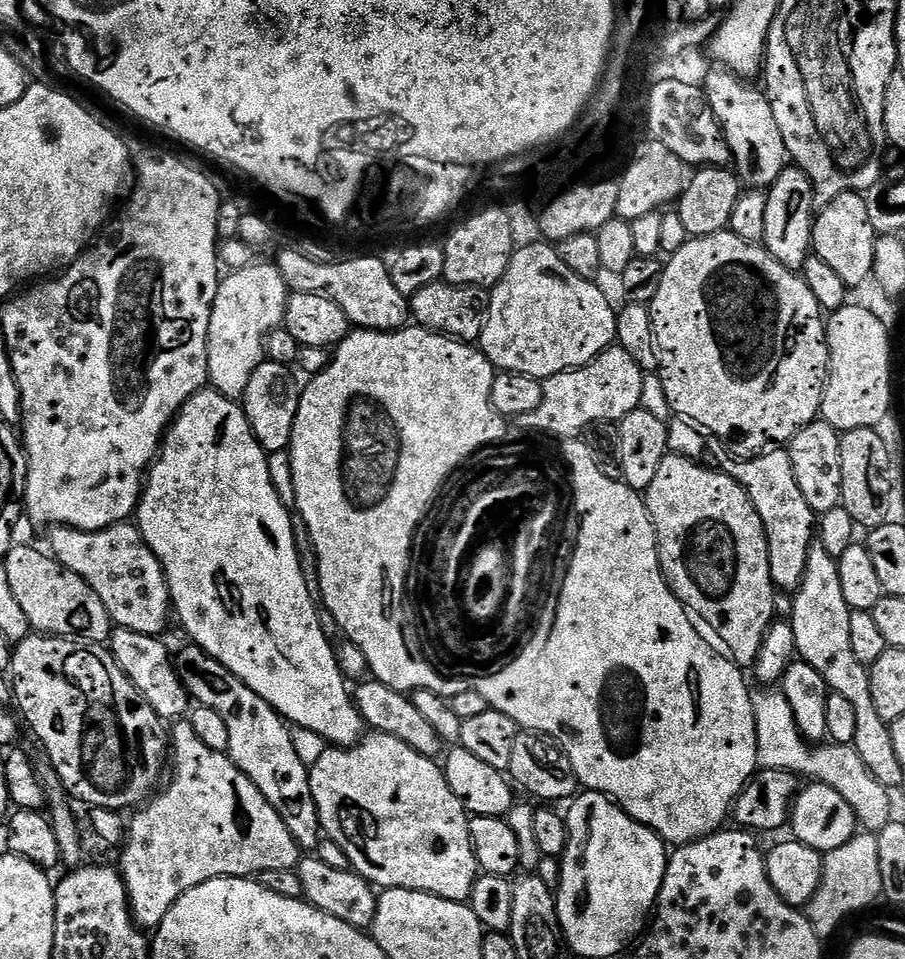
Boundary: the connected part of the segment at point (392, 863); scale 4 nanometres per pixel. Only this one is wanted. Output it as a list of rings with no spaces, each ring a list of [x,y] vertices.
[[[369,731],[367,734],[361,736],[355,744],[349,744],[347,746],[328,746],[325,747],[325,749],[325,752],[317,758],[316,765],[314,763],[311,765],[308,774],[310,778],[310,790],[316,803],[323,835],[327,837],[327,839],[335,842],[338,846],[342,846],[346,858],[350,858],[352,871],[356,872],[362,879],[367,880],[369,884],[380,890],[386,888],[401,888],[402,890],[414,890],[415,892],[434,894],[447,900],[467,901],[473,882],[476,881],[478,875],[476,855],[472,850],[472,843],[470,842],[470,836],[468,834],[468,821],[470,816],[464,811],[462,802],[451,792],[450,786],[444,778],[441,765],[437,763],[435,759],[418,754],[413,748],[406,746],[406,742],[402,742],[390,734],[382,734],[381,732],[374,731]]]

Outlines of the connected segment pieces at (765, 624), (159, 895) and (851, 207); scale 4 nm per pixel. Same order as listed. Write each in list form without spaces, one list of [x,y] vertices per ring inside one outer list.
[[[669,454],[664,457],[662,466],[658,466],[658,474],[654,474],[654,482],[650,482],[643,497],[648,507],[648,517],[654,526],[660,569],[665,584],[672,588],[673,597],[728,647],[727,655],[734,663],[751,665],[758,658],[758,650],[766,638],[768,627],[777,619],[778,589],[772,583],[770,574],[766,530],[746,490],[742,490],[738,481],[725,472],[687,460],[685,456]]]
[[[180,722],[173,732],[170,732],[170,760],[176,765],[172,768],[172,781],[161,787],[141,807],[139,810],[131,813],[130,819],[126,824],[126,835],[122,841],[122,849],[124,853],[120,856],[120,864],[118,863],[118,871],[124,877],[124,889],[128,891],[128,907],[132,914],[132,919],[141,929],[152,930],[157,924],[162,922],[162,918],[170,910],[170,906],[174,906],[174,902],[182,894],[186,894],[186,890],[190,890],[194,886],[202,886],[202,882],[213,880],[214,878],[226,878],[227,876],[239,876],[241,878],[259,877],[259,872],[284,872],[295,869],[296,865],[302,859],[302,852],[297,847],[296,839],[290,834],[290,830],[286,830],[286,826],[282,822],[282,818],[272,807],[266,802],[266,798],[262,798],[262,794],[250,782],[250,778],[246,778],[236,769],[236,765],[223,752],[212,752],[205,744],[200,741],[198,734],[194,734],[191,723]]]
[[[846,192],[815,213],[812,222],[812,252],[822,258],[842,278],[850,290],[869,283],[874,266],[874,246],[878,233],[870,224],[865,197],[858,192]]]

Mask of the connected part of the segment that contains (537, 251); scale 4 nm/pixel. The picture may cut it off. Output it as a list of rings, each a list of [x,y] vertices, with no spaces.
[[[539,243],[528,244],[525,248],[517,247],[513,251],[506,274],[502,274],[487,297],[484,329],[478,347],[493,368],[501,372],[526,374],[543,382],[554,374],[586,366],[598,354],[613,347],[617,309],[612,308],[607,294],[599,288],[599,283],[578,278],[578,274],[565,266],[559,251],[551,243]]]

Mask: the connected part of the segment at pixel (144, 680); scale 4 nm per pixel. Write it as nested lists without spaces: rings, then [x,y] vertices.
[[[116,628],[115,631],[113,631],[110,636],[110,645],[112,644],[111,659],[114,661],[114,663],[118,665],[118,667],[120,668],[120,671],[123,672],[125,680],[127,680],[128,683],[131,684],[132,687],[136,689],[140,699],[143,700],[144,703],[147,704],[148,707],[152,709],[152,713],[155,716],[159,716],[161,721],[168,722],[168,720],[172,720],[172,719],[173,719],[172,721],[175,721],[177,718],[180,718],[180,717],[175,718],[175,716],[182,715],[184,711],[185,711],[184,712],[184,715],[185,715],[185,713],[189,711],[190,697],[187,690],[185,690],[184,688],[184,684],[180,680],[180,675],[176,673],[176,666],[175,666],[173,657],[170,655],[170,652],[168,656],[168,648],[166,645],[163,644],[164,642],[165,641],[163,639],[160,639],[154,636],[147,636],[146,634],[138,634],[134,630],[126,630],[125,628]]]

